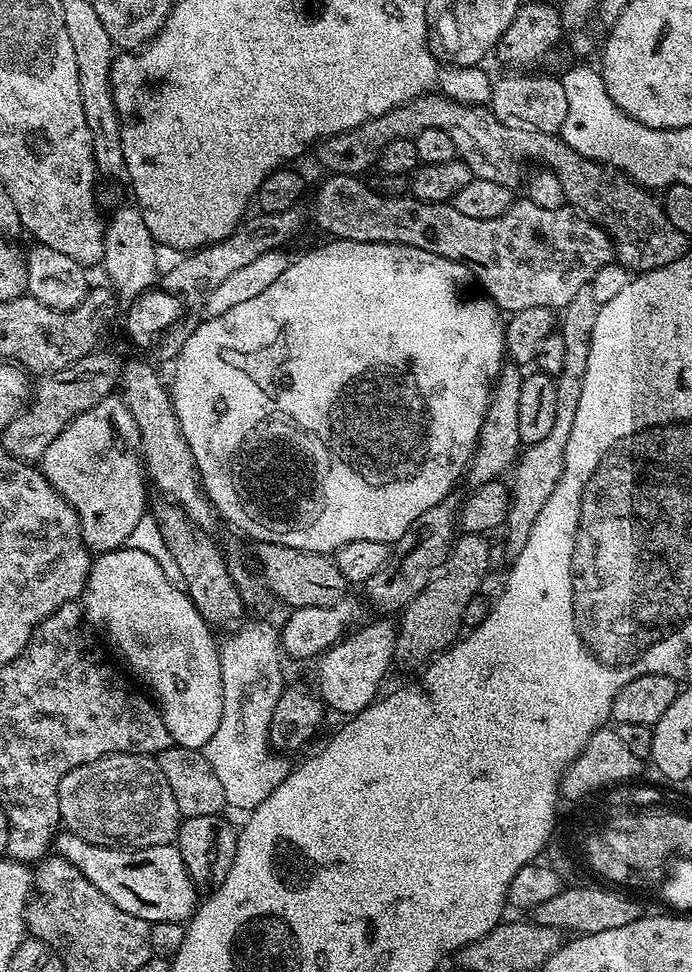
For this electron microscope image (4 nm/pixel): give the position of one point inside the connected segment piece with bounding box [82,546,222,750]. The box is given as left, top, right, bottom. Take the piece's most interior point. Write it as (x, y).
(165, 640)

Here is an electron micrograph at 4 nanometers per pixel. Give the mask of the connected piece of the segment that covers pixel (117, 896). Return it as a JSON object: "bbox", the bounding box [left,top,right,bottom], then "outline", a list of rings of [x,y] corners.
{"bbox":[54,830,198,924],"outline":[[[64,830],[57,835],[54,848],[63,860],[70,861],[83,876],[90,878],[90,882],[94,882],[94,886],[98,886],[98,890],[102,890],[102,894],[106,894],[106,898],[110,898],[110,902],[118,906],[118,910],[126,910],[126,914],[134,914],[134,918],[142,918],[149,924],[184,922],[198,907],[197,885],[193,884],[182,862],[182,854],[177,850],[175,843],[149,848],[103,848],[78,838],[73,832]]]}

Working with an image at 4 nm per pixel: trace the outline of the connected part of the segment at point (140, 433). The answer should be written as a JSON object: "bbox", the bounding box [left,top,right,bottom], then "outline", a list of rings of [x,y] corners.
{"bbox":[118,364,214,529],"outline":[[[148,364],[123,365],[118,377],[118,388],[126,406],[134,418],[134,428],[138,437],[138,447],[147,479],[161,492],[165,501],[177,504],[196,524],[197,528],[211,529],[214,509],[200,482],[200,473],[190,454],[190,446],[180,433],[176,411],[169,391],[160,382],[160,376],[152,372]]]}

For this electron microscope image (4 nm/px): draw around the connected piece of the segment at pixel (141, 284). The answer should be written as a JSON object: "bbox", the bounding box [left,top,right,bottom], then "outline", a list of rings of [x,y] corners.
{"bbox":[102,203,159,307],"outline":[[[135,203],[124,204],[113,214],[110,222],[107,221],[104,232],[104,258],[102,268],[112,282],[113,293],[121,307],[128,307],[139,294],[151,289],[159,279],[158,251],[145,220]]]}

